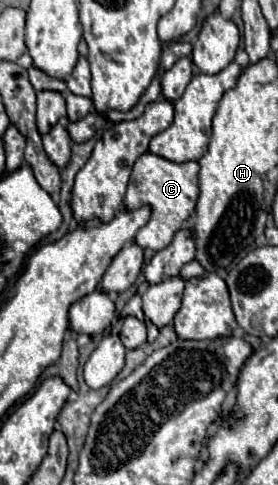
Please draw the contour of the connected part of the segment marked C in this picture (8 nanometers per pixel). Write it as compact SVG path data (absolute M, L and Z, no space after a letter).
M153 153L141 155L133 165L133 173L131 173L127 193L123 199L123 205L129 211L139 209L143 205L151 207L149 223L141 227L141 231L137 231L135 243L141 249L151 249L151 251L161 251L163 247L167 247L173 235L181 227L185 227L187 219L193 215L197 197L199 197L199 163L195 161L171 163Z

